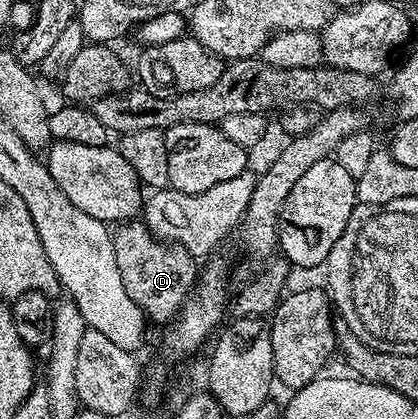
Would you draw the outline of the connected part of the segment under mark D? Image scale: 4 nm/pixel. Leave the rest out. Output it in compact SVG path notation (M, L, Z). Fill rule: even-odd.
M131 219L113 230L114 258L124 279L124 291L132 295L151 322L169 323L178 316L182 304L194 290L200 272L195 258L182 245L167 243L154 236L154 232L141 220Z

